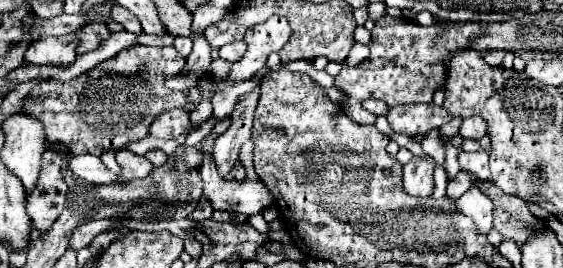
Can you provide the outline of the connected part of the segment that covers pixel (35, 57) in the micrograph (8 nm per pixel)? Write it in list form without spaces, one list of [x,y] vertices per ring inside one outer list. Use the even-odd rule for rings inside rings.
[[[68,33],[62,37],[44,37],[32,41],[24,53],[24,65],[70,67],[76,59],[76,37],[78,33]]]

